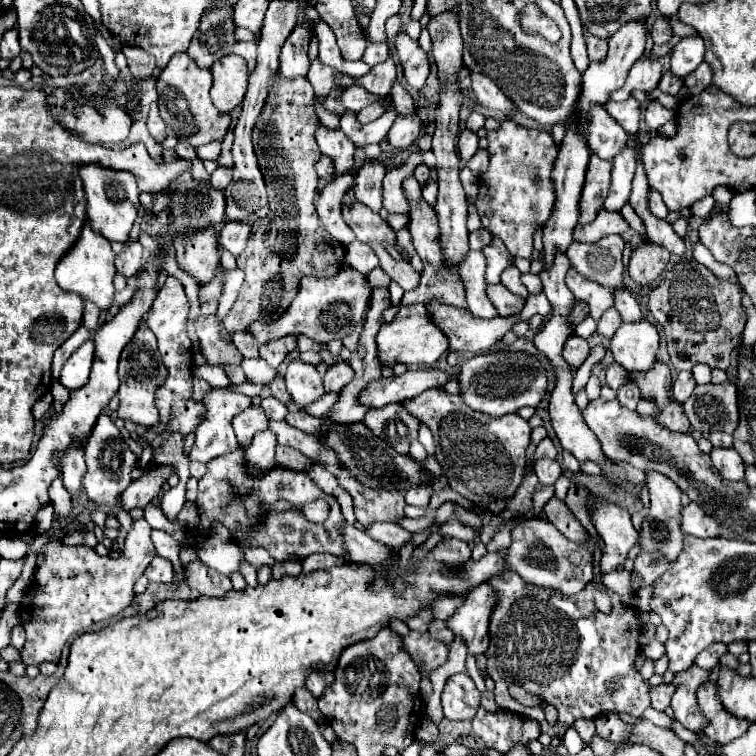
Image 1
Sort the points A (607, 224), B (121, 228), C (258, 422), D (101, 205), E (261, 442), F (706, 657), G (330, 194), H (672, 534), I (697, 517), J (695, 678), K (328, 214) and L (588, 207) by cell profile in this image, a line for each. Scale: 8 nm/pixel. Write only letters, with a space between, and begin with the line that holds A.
A
B D
C
E
F
G K
H
I
J
L

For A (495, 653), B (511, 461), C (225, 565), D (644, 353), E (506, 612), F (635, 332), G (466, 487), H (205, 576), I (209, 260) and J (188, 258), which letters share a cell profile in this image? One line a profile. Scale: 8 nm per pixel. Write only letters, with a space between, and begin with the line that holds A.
A E
B G
C
D F
H
I J

